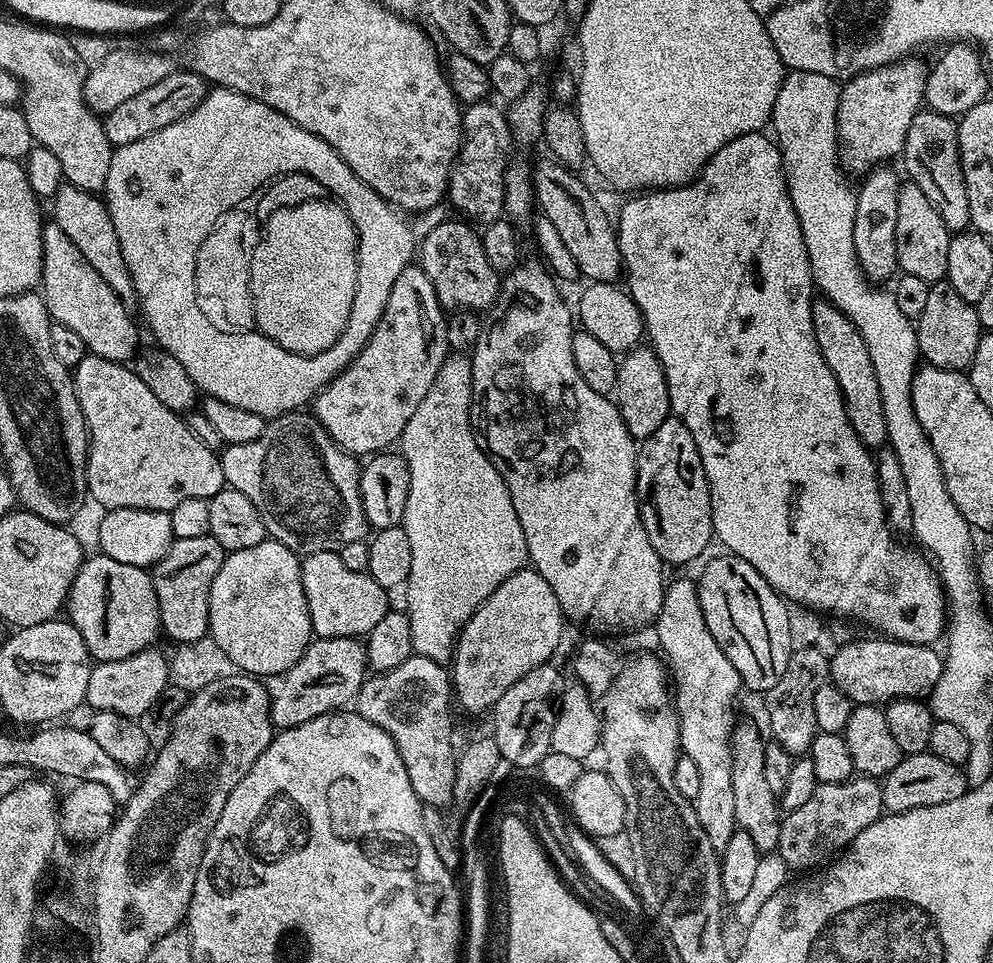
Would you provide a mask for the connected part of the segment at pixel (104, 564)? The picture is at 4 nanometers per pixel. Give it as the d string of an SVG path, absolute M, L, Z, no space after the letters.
M103 554L89 555L81 564L78 574L68 591L66 616L82 634L88 647L88 655L93 661L121 660L130 658L139 652L145 652L157 642L156 635L161 635L160 611L158 598L154 594L151 575L138 566L126 566L126 562L114 562L114 558Z

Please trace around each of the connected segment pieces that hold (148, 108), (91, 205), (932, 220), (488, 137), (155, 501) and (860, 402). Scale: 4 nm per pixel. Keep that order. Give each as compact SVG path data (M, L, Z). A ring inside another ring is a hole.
M177 70L170 73L162 82L134 94L127 102L122 102L115 110L110 110L103 117L106 138L116 148L126 146L130 142L138 142L138 138L146 138L146 134L154 134L170 126L170 122L178 122L186 118L204 100L210 91L204 77L197 72Z
M70 183L61 184L55 196L51 197L51 219L66 233L66 238L78 246L78 251L86 257L86 262L102 274L102 279L110 285L110 290L118 294L118 298L129 310L137 307L138 301L130 270L126 266L126 258L122 258L122 246L118 242L118 234L114 230L114 222L108 213L107 203L97 193L78 190L78 186Z
M908 182L898 194L898 230L896 231L896 263L903 274L914 274L929 286L943 281L948 274L948 255L953 233L948 231L942 214L934 210L930 198L918 190L918 186Z
M488 100L465 107L461 117L460 150L448 177L447 197L467 219L489 224L504 211L504 171L508 165L508 150L512 147L511 132L505 111Z
M88 355L74 369L76 397L88 427L88 496L101 504L101 509L145 508L151 512L172 511L185 498L208 500L226 487L220 457L210 451L177 413L166 410L158 398L138 378L131 367Z
M823 298L813 303L812 321L818 350L822 350L822 358L826 358L826 366L830 366L842 390L850 426L854 426L865 448L879 450L885 447L888 444L888 431L886 414L882 410L882 390L878 390L878 374L874 374L874 362L870 362L870 350L866 350L862 334L858 334L854 322L850 322L850 318L842 314L842 310L838 310Z

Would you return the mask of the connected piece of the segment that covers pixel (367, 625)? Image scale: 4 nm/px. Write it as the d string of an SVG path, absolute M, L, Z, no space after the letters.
M319 552L303 557L300 569L312 630L319 639L367 637L368 632L378 626L382 614L390 611L389 593L367 572L350 570L337 553Z

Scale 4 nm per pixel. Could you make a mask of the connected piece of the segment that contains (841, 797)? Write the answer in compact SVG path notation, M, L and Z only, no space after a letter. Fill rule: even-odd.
M859 774L853 775L846 782L817 783L814 795L780 821L778 854L784 859L788 869L793 873L800 872L796 874L804 874L839 857L854 842L854 838L858 838L858 834L866 830L866 826L879 820L885 811L880 785L879 779Z

